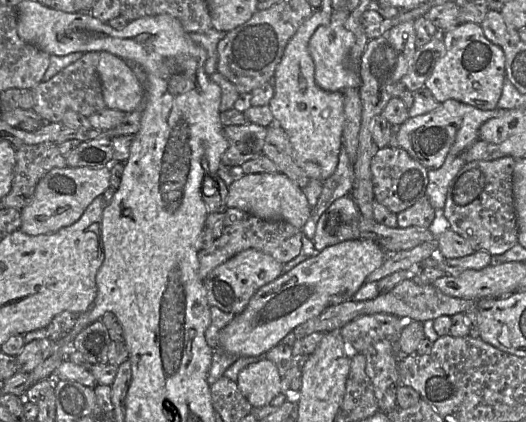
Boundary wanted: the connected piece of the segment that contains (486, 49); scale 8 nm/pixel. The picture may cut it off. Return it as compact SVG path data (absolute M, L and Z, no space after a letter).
M467 22L444 32L445 53L436 62L424 83L439 103L454 99L481 110L493 110L500 99L505 80L505 54L489 41L479 24Z

